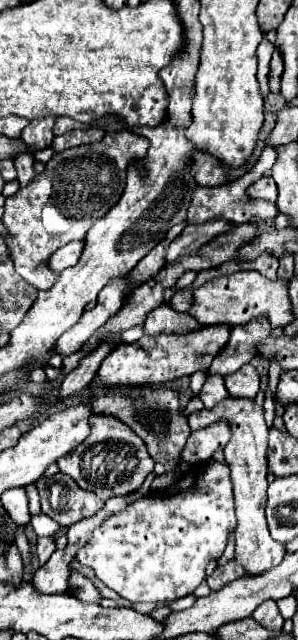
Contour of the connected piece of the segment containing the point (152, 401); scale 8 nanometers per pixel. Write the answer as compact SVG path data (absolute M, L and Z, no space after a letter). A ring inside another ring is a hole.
M94 387L98 397L90 401L96 413L114 415L120 421L128 423L140 439L144 439L148 453L160 461L166 471L174 471L180 463L182 447L186 445L186 439L190 435L190 427L186 423L186 417L178 413L178 393L172 389L150 389L150 387Z

